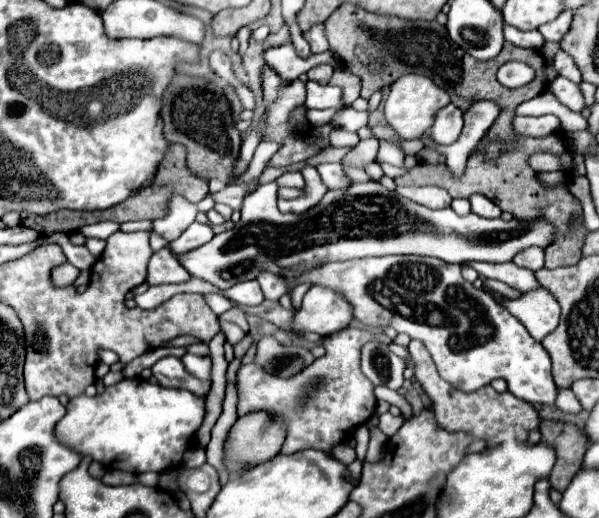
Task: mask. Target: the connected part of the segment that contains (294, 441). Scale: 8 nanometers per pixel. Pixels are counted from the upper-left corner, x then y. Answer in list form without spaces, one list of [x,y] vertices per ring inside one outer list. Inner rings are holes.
[[[346,326],[326,336],[322,342],[326,354],[322,358],[316,358],[310,366],[306,366],[292,378],[272,376],[262,368],[256,368],[254,364],[244,364],[238,370],[236,378],[238,416],[264,410],[272,420],[282,422],[286,438],[280,454],[292,454],[306,448],[332,454],[332,448],[348,440],[348,434],[356,426],[368,422],[376,410],[374,386],[360,372],[360,350],[370,340],[390,344],[390,338],[386,334],[374,334],[368,330]]]

